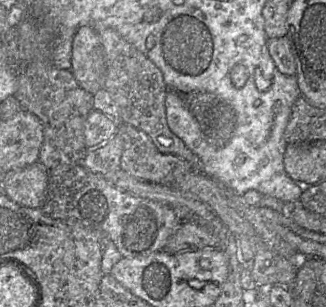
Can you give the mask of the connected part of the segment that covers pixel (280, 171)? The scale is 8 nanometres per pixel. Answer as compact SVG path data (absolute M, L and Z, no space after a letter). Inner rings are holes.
M270 58L269 67L274 74L266 75L266 78L264 78L262 74L263 81L270 81L270 86L266 90L259 90L256 86L255 75L249 74L246 84L240 88L239 92L237 92L235 100L226 102L234 110L235 128L229 142L224 147L216 148L208 142L202 126L190 112L182 94L170 89L166 97L167 122L171 131L200 159L202 173L216 180L223 187L239 196L242 196L248 190L256 190L263 196L276 197L286 204L294 204L302 194L304 186L292 180L285 171L284 153L286 151L287 142L284 133L291 115L293 104L299 97L301 97L301 92L296 77L283 75L276 68L272 58ZM240 154L245 155L244 162L242 164L235 164L234 160Z

